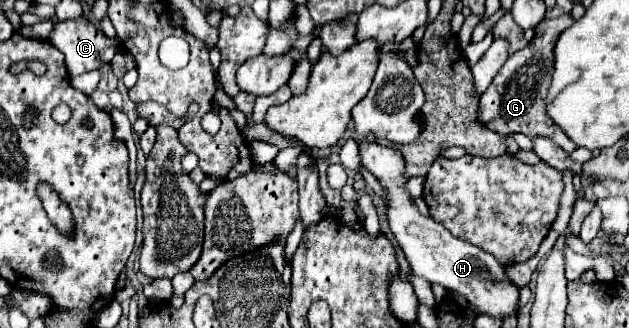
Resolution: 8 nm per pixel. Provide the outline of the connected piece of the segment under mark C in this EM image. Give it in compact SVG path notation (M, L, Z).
M83 16L55 22L47 42L63 52L65 68L71 76L99 70L117 54L115 42Z

